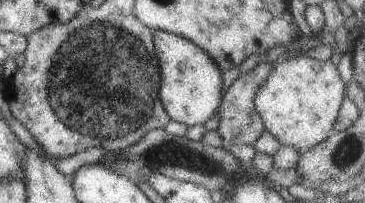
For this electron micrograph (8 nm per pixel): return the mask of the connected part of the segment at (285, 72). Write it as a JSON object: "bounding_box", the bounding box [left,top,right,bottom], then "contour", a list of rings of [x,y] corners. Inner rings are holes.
{"bounding_box":[254,55,346,154],"contour":[[[306,55],[284,60],[276,65],[267,80],[258,88],[254,105],[262,118],[263,126],[282,145],[293,147],[303,154],[333,133],[343,101],[346,99],[346,84],[341,79],[337,66],[329,61],[318,61]]]}

